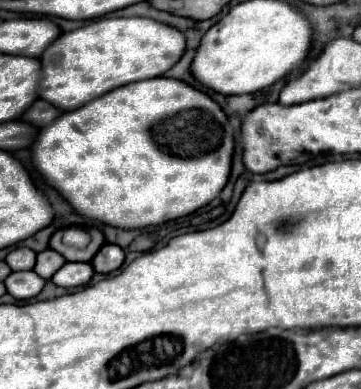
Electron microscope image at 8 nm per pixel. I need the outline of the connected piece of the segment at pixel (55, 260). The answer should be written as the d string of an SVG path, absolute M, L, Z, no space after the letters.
M43 250L37 254L37 264L33 268L33 272L37 272L37 276L51 280L51 276L65 264L65 258L61 254L57 254L55 250Z

